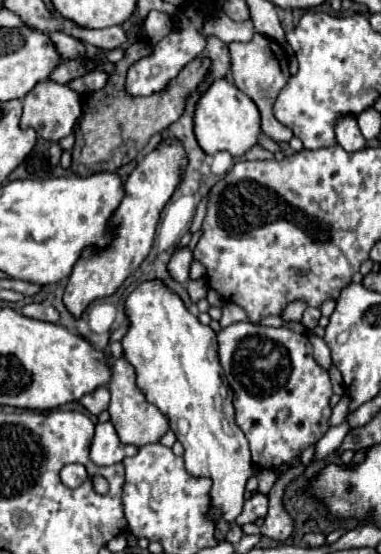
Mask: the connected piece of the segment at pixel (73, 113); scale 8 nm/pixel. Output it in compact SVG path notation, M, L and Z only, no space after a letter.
M51 79L39 81L25 97L23 97L23 117L21 117L21 127L33 127L39 137L47 141L59 141L67 137L77 119L81 115L81 97L77 91L73 91L69 85L55 83Z

